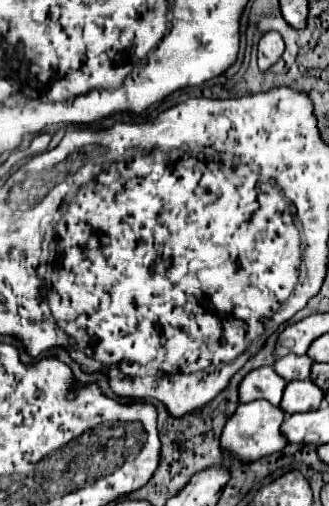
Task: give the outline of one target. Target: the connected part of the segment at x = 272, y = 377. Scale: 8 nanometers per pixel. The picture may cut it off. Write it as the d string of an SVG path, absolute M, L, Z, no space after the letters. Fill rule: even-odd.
M260 366L244 376L244 380L238 386L238 400L240 404L254 402L260 398L266 398L270 404L278 406L282 400L286 380L282 380L272 366Z

